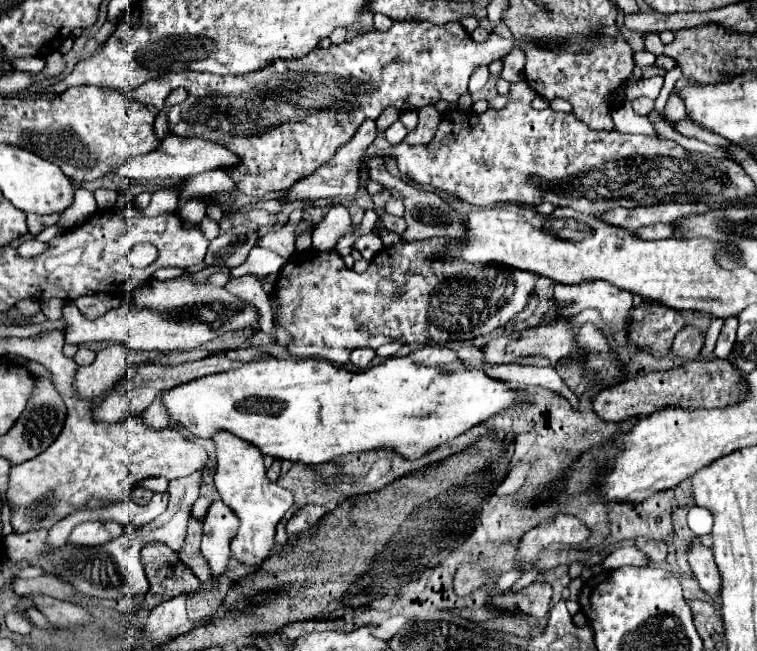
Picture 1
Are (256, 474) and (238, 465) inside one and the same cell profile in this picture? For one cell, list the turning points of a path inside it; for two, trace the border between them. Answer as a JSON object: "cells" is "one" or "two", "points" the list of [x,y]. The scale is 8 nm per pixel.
{"cells":"one","points":[[247,471]]}

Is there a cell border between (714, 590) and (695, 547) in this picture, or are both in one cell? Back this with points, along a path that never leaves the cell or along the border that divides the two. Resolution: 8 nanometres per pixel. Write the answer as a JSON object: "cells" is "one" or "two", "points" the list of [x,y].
{"cells":"one","points":[[703,580]]}

